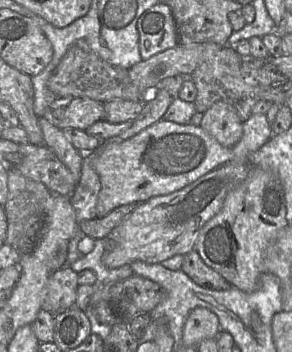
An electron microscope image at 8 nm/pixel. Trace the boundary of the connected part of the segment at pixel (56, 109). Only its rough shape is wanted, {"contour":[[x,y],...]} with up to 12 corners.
{"contour":[[56,98],[43,117],[61,130],[86,130],[103,103]]}

